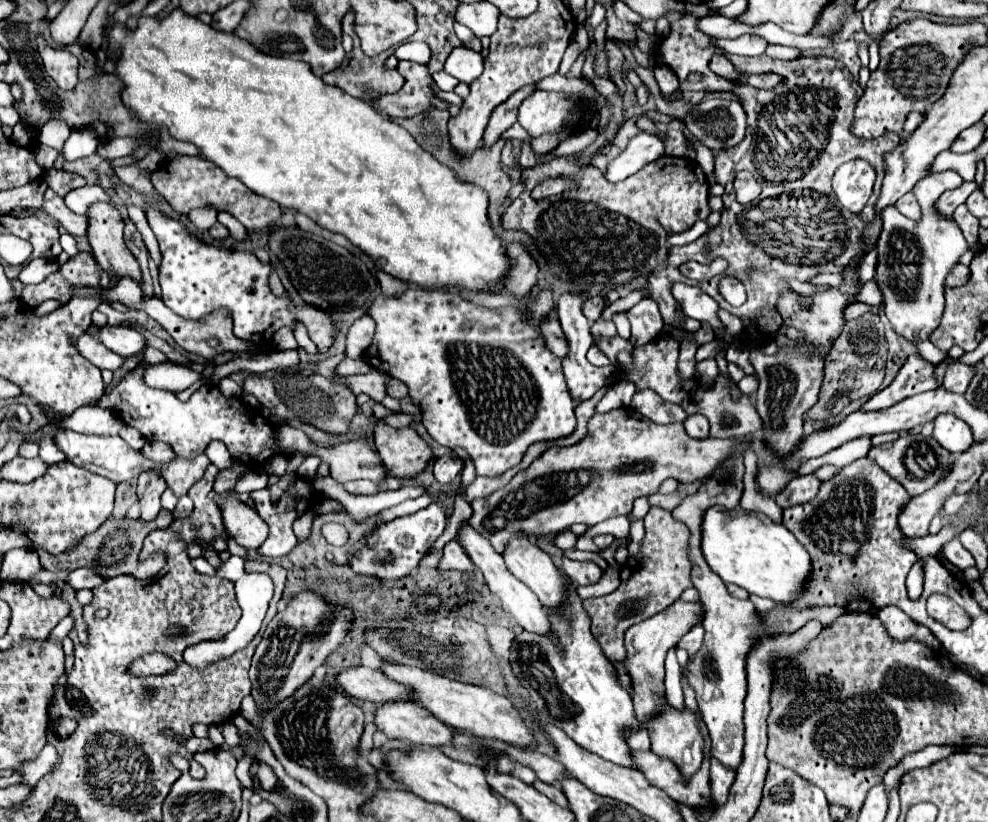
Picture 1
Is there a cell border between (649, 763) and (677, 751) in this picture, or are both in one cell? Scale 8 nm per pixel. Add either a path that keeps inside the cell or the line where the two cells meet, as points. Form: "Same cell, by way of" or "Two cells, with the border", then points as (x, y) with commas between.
Two cells, with the border (651, 750), (663, 758), (672, 760), (679, 767), (682, 775), (685, 775), (687, 778), (699, 770), (704, 758)

